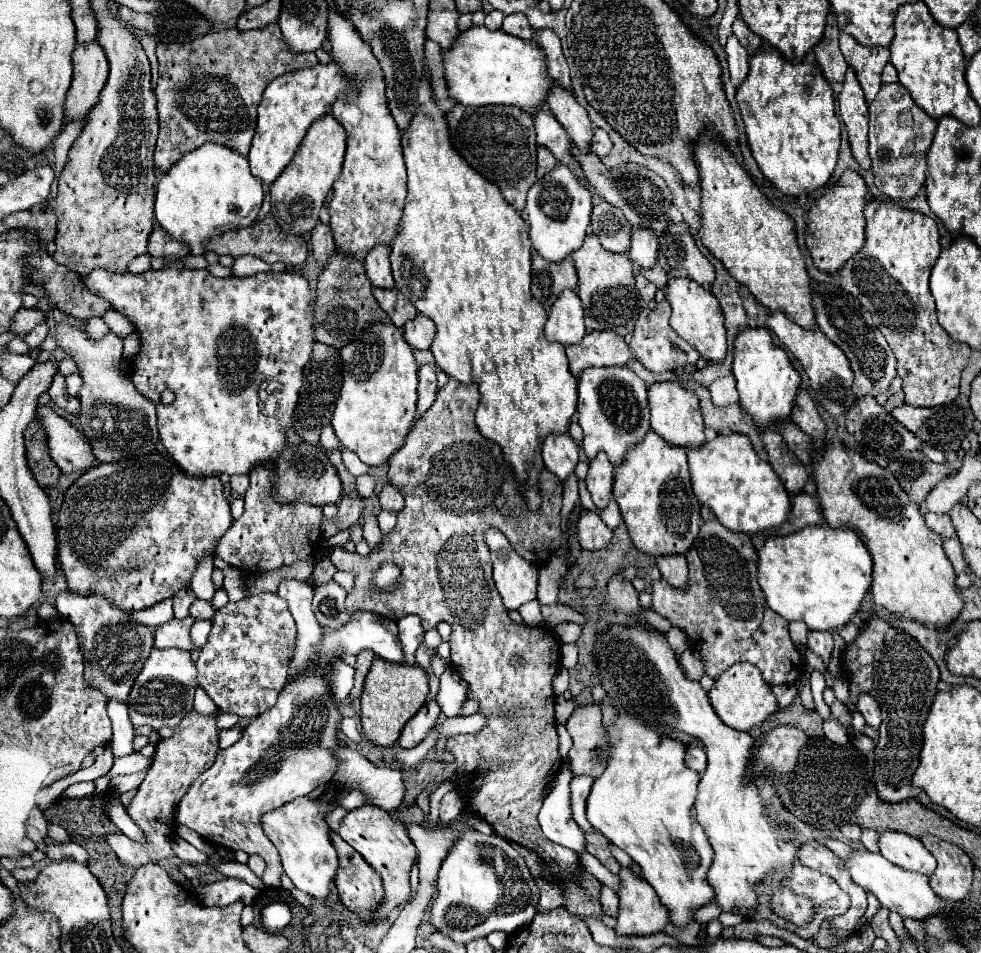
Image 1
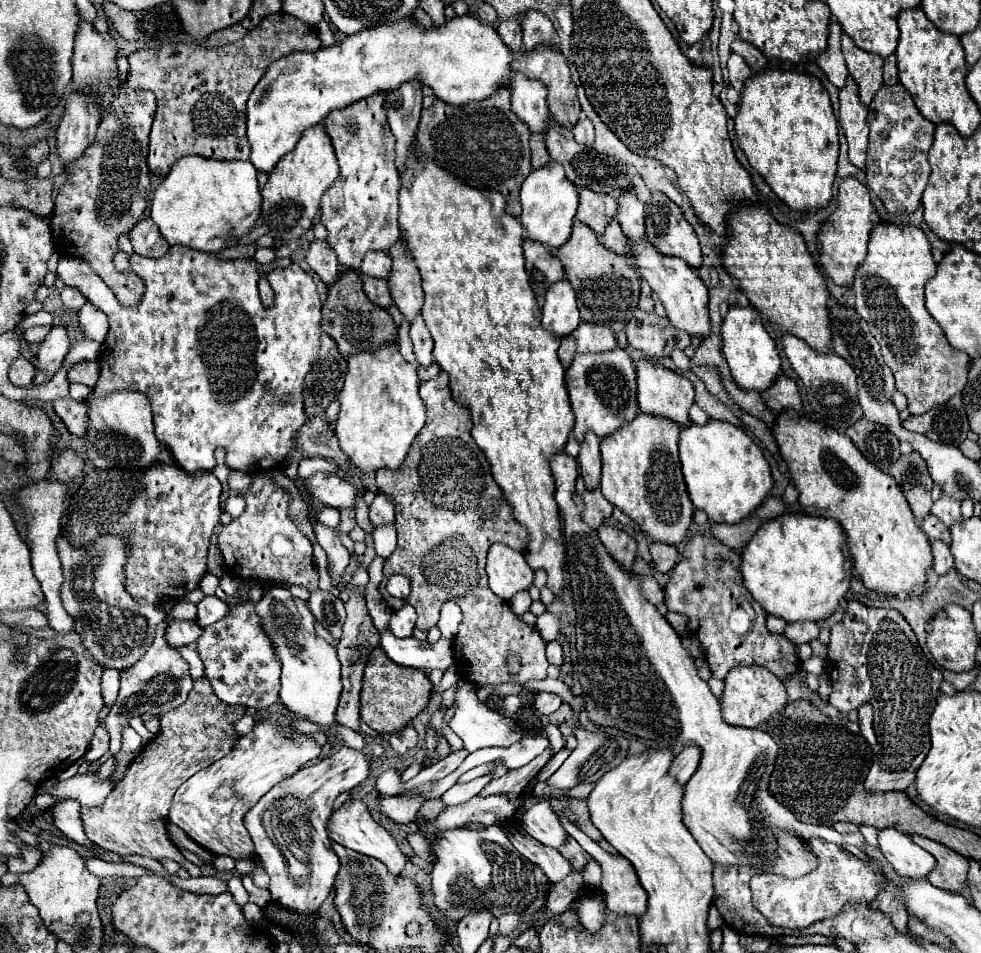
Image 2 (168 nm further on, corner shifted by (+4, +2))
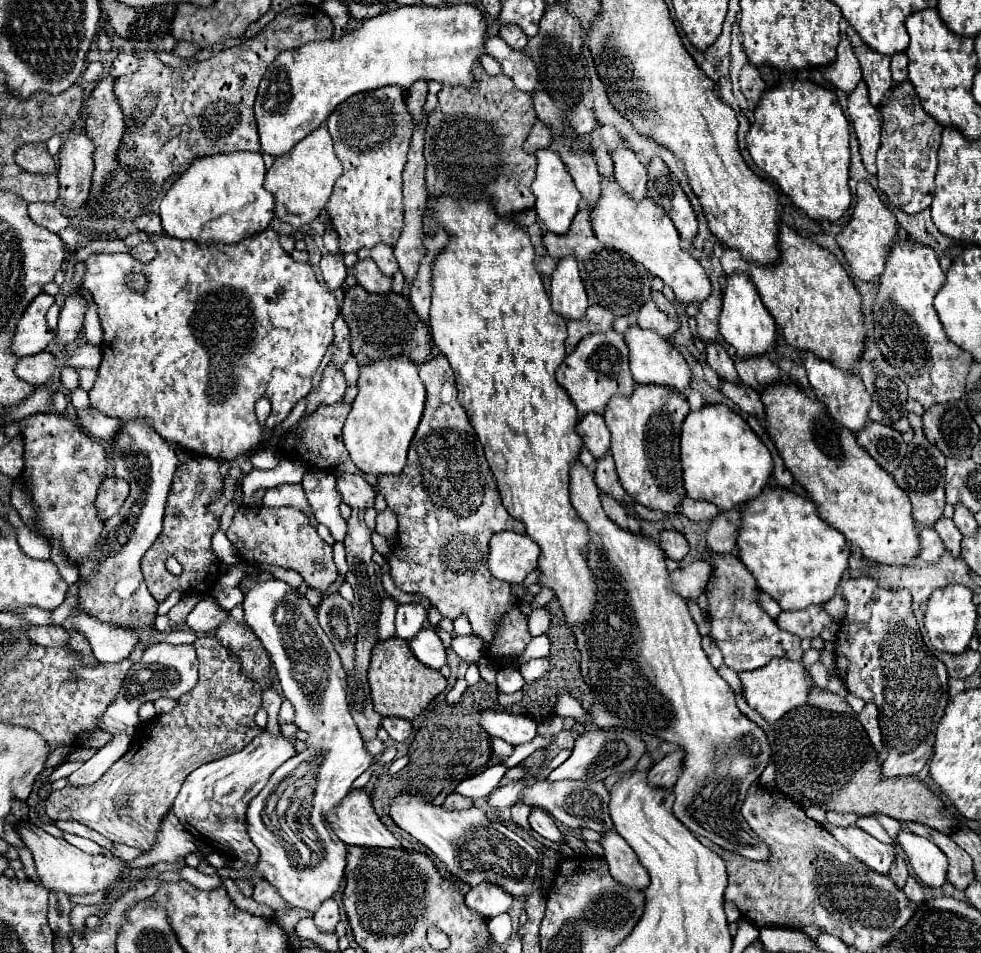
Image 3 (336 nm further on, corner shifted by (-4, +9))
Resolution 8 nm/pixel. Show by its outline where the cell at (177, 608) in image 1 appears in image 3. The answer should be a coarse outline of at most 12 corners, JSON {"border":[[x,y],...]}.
{"border":[[193,645],[143,651],[99,719],[111,735],[139,727],[137,709],[197,685]]}

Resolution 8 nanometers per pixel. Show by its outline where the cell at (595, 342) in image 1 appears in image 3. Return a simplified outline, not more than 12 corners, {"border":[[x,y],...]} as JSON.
{"border":[[589,305],[583,319],[567,321],[567,353],[589,333],[605,333],[615,315]]}

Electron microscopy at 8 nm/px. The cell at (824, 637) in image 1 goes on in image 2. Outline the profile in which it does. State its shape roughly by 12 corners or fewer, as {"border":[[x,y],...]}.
{"border":[[815,622],[787,624],[785,636],[793,644],[819,636]]}

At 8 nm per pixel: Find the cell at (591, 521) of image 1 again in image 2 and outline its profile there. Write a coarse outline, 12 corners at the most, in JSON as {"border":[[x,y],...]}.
{"border":[[581,476],[577,494],[585,504],[581,514],[591,530],[611,516],[613,504],[603,498],[599,488],[589,492]]}

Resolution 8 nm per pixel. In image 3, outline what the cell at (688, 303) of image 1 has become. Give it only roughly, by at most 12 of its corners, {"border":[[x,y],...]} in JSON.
{"border":[[601,177],[591,227],[669,285],[701,303],[711,283],[681,247],[667,211],[633,201]]}

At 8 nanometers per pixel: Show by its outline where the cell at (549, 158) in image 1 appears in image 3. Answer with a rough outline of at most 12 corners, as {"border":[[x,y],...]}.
{"border":[[537,119],[523,149],[535,153],[549,147],[551,129]]}

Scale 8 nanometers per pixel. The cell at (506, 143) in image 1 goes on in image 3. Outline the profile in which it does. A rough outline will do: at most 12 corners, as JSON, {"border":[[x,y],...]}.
{"border":[[507,75],[445,85],[425,131],[427,193],[535,205],[537,115]]}

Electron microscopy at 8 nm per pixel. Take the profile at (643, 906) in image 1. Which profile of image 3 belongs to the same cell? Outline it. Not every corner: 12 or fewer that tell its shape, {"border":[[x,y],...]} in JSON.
{"border":[[615,831],[601,839],[615,881],[645,889],[649,873]]}

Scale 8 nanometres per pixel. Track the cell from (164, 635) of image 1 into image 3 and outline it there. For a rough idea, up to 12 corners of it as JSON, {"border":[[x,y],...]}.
{"border":[[215,599],[195,605],[185,623],[195,633],[217,629],[229,611],[219,611]]}

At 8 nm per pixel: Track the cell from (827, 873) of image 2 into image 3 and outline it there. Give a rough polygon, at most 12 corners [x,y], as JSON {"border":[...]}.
{"border":[[857,825],[827,827],[839,843],[883,875],[895,847]]}

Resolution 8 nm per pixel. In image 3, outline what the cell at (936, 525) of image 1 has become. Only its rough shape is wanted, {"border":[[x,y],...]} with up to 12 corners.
{"border":[[941,517],[933,529],[945,549],[959,557],[963,535],[951,519]]}

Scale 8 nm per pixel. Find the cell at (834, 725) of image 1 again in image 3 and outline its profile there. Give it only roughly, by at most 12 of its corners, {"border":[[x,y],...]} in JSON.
{"border":[[871,577],[847,603],[837,667],[879,709],[883,777],[917,775],[947,669],[911,593]]}

